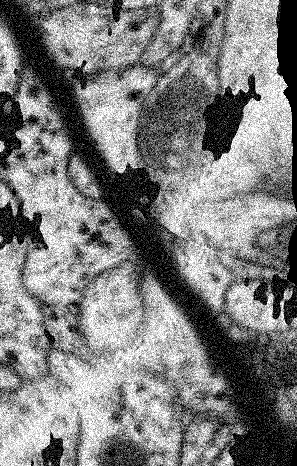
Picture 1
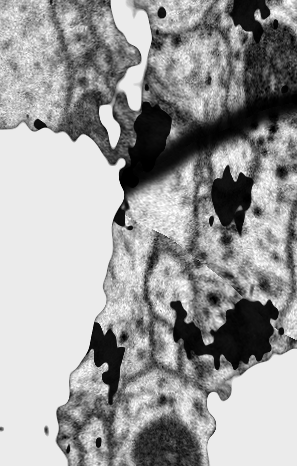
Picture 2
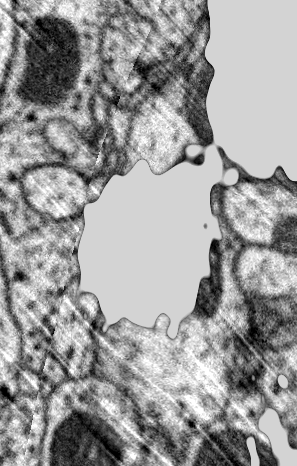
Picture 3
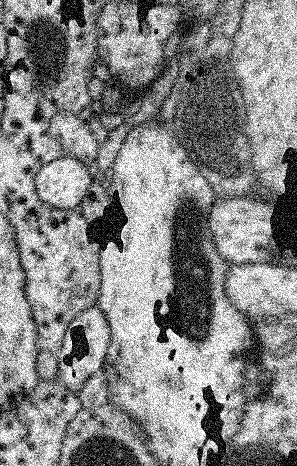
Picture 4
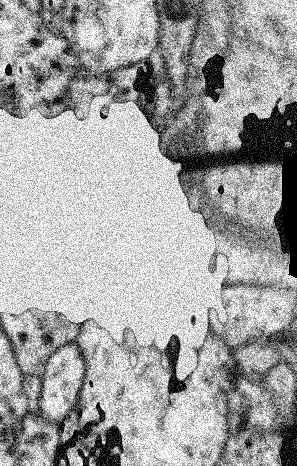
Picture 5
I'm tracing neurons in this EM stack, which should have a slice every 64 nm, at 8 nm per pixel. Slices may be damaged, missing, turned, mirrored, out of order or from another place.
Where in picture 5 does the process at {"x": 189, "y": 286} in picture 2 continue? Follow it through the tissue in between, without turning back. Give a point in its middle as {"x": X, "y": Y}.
{"x": 63, "y": 380}

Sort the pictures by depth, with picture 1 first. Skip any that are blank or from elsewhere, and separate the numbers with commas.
1, 2, 3, 4, 5

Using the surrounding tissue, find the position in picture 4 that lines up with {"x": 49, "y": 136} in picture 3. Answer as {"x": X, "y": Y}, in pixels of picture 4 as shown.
{"x": 57, "y": 133}

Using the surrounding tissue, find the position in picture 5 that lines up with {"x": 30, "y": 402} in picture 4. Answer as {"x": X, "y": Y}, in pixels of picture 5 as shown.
{"x": 22, "y": 425}

